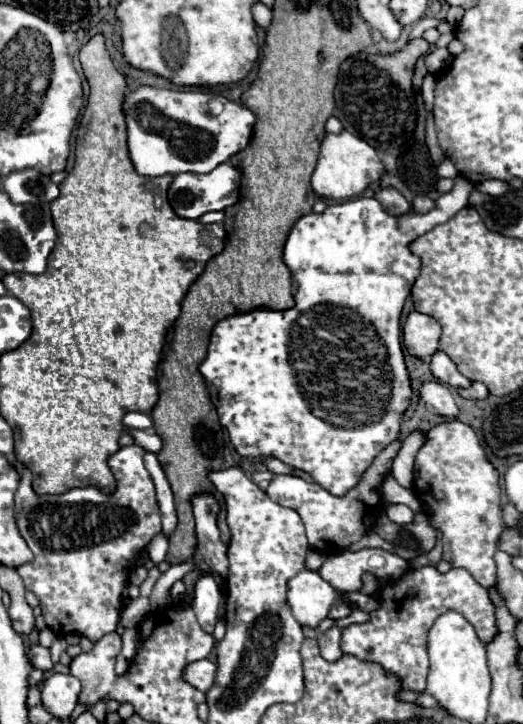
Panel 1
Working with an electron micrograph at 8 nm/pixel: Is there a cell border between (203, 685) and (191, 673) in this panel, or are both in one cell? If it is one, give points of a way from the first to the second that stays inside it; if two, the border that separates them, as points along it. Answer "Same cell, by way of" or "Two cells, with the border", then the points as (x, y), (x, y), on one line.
Same cell, by way of (199, 683)

